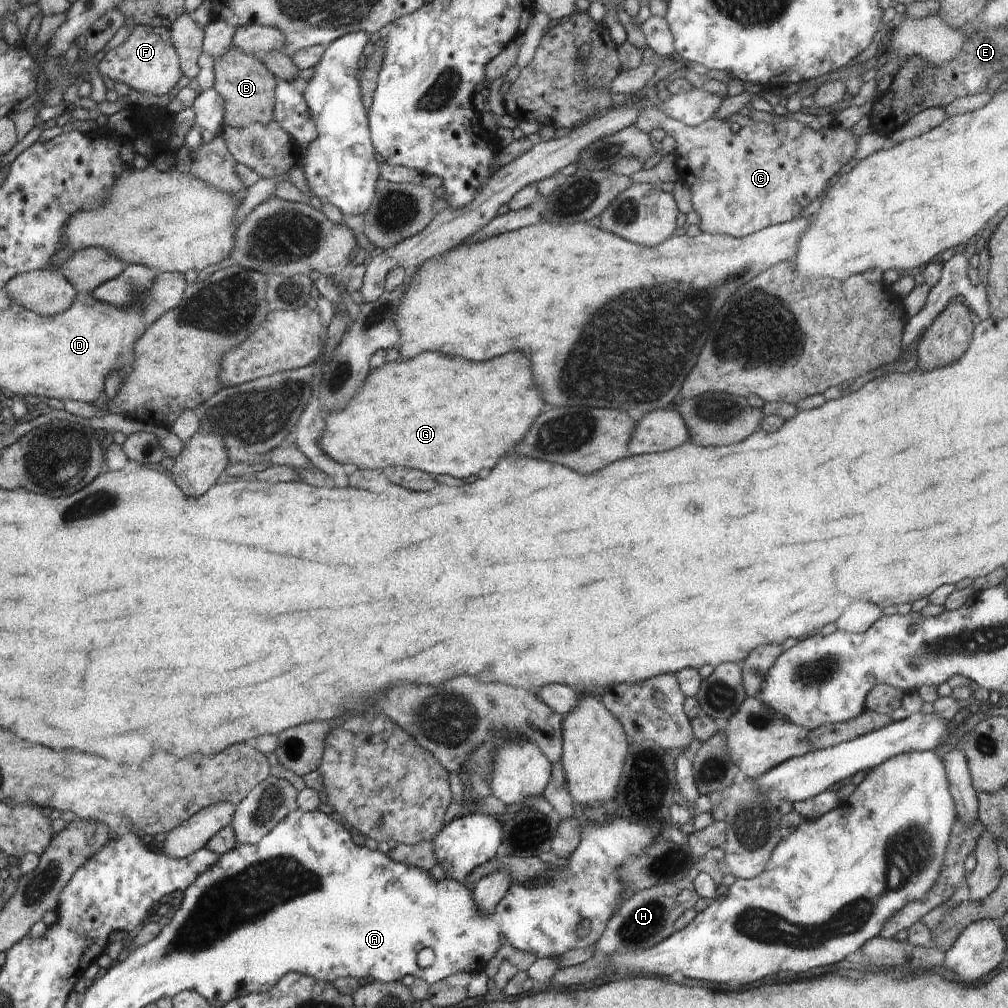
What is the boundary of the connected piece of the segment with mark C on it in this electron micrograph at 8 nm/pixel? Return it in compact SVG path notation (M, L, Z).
M649 93L646 97L639 97L637 101L642 102L642 104L640 104L640 110L642 110L642 120L636 119L634 124L637 126L637 129L644 131L647 135L651 130L664 129L666 134L672 136L672 138L674 138L674 140L677 142L677 169L680 180L690 186L692 208L699 216L698 226L700 230L702 230L703 233L708 233L711 235L726 235L736 238L745 237L751 235L753 232L762 230L763 228L778 223L785 223L786 221L791 221L796 217L800 217L802 215L802 211L804 211L805 208L813 202L813 200L816 200L818 197L822 198L824 194L826 194L826 190L828 190L830 187L830 183L838 178L838 174L840 174L842 166L844 166L846 162L850 162L850 160L852 160L852 157L854 157L854 154L856 154L856 146L858 146L859 137L854 136L854 133L852 133L850 129L844 129L837 125L832 125L831 127L823 127L822 129L816 131L807 124L807 118L805 119L803 117L789 117L785 120L785 122L782 121L778 124L770 124L759 121L755 122L754 125L746 126L746 128L740 128L738 132L732 132L732 130L730 130L730 124L728 124L726 120L716 120L715 117L710 117L708 120L705 120L696 126L686 125L679 120L673 119L666 113L663 113L655 105L653 96L649 97Z

